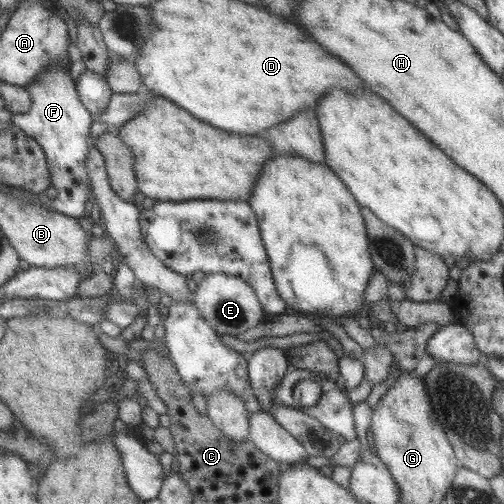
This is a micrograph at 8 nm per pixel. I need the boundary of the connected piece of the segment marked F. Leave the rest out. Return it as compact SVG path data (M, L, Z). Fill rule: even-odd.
M69 71L51 72L49 82L45 82L43 76L37 75L33 83L26 86L31 94L31 106L25 116L31 116L29 120L17 116L15 124L19 126L28 137L43 149L47 170L49 170L49 184L56 190L55 198L50 208L59 214L78 219L83 217L83 209L87 196L91 194L89 176L85 168L85 157L89 150L89 127L93 116L81 104L75 83L69 77Z

